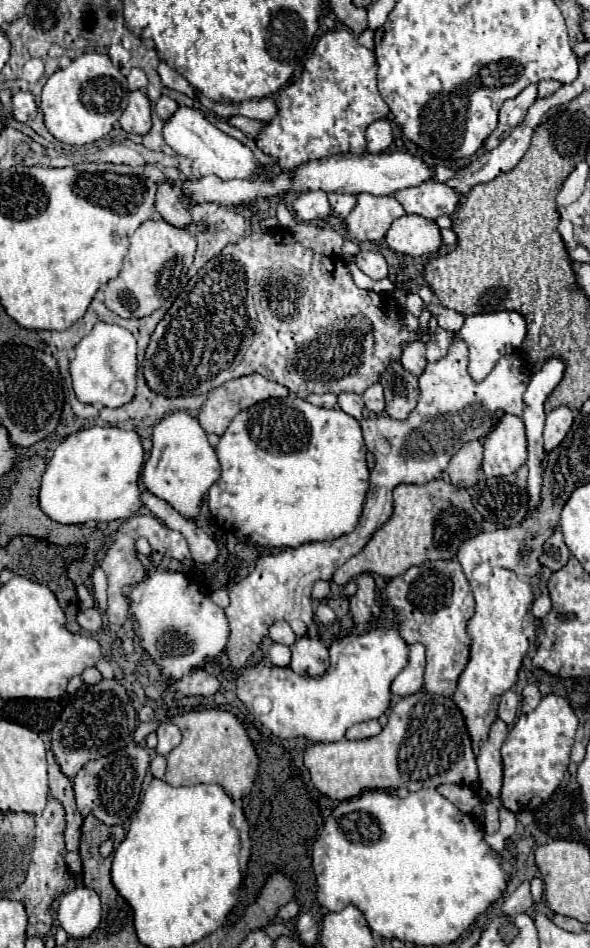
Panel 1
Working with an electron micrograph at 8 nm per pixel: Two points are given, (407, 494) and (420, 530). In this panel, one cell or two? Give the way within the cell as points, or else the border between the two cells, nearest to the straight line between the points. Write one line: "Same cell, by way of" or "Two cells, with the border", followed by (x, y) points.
Same cell, by way of (408, 522)

